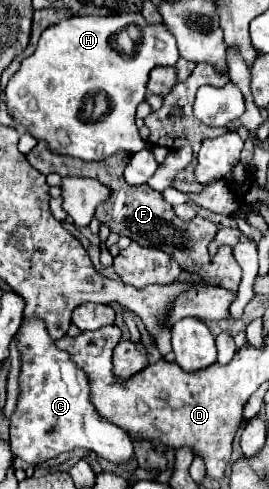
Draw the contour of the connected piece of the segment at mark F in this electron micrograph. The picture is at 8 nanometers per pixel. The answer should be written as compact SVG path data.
M39 142L33 148L33 152L27 156L31 166L37 168L45 176L55 172L59 176L91 176L91 178L97 178L99 182L103 182L105 186L111 188L111 216L97 216L97 220L101 224L107 222L111 232L127 236L133 242L137 242L139 246L147 246L149 242L153 242L151 244L153 248L161 248L163 252L173 256L173 260L179 262L179 266L183 270L187 270L189 274L197 274L199 282L209 284L209 286L227 288L227 290L235 292L239 282L241 282L241 268L233 256L233 248L231 246L219 246L215 256L211 256L207 250L209 242L217 234L217 226L211 220L201 218L199 214L195 220L183 222L181 218L175 216L173 208L167 206L167 202L163 200L163 196L159 192L151 190L147 184L143 184L143 186L127 184L123 178L123 168L127 166L129 158L131 158L131 154L119 152L119 154L113 154L111 158L105 158L103 162L79 162L77 158L63 158L63 154L51 154L51 150L47 150L47 142Z

